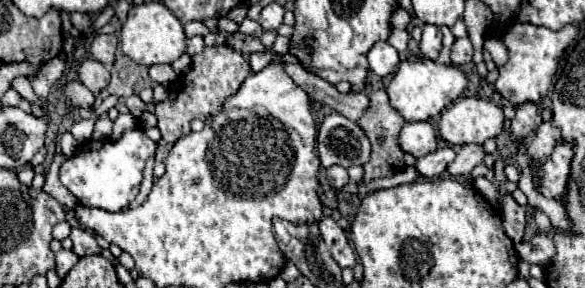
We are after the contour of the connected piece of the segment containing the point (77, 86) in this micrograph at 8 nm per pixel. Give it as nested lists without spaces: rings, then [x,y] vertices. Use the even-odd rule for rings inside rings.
[[[68,82],[64,86],[64,96],[68,96],[72,106],[76,108],[92,108],[96,100],[94,94],[82,82]]]

